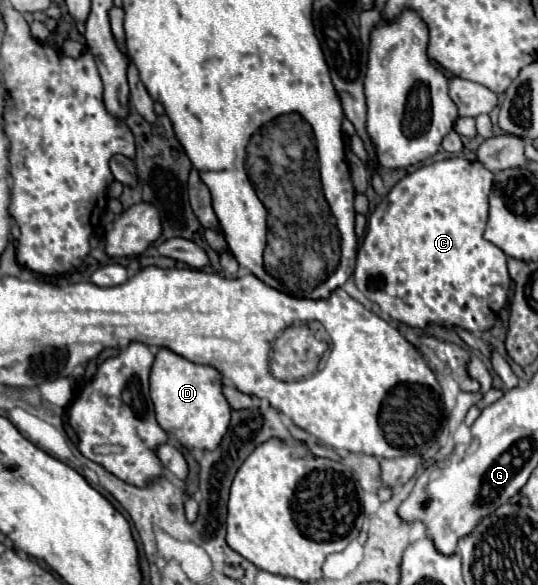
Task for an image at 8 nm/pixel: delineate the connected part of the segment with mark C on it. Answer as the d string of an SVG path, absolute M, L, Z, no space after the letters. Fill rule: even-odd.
M467 158L433 162L399 180L371 214L363 246L357 254L353 282L365 298L379 304L385 316L415 328L423 328L427 322L457 324L469 332L491 328L497 312L507 302L511 286L507 256L483 238L493 180L495 174L491 170L481 162L471 162Z

